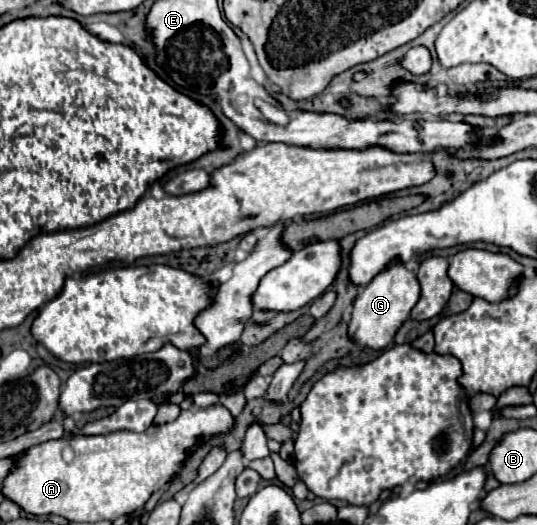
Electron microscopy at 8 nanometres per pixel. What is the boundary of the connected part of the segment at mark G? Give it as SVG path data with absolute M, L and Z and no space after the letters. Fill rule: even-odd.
M394 263L390 269L386 269L386 273L374 277L374 281L370 281L370 285L362 287L358 293L348 325L348 337L366 349L384 351L392 343L396 331L408 319L410 309L418 303L418 297L420 289L414 273L410 273L402 263Z

